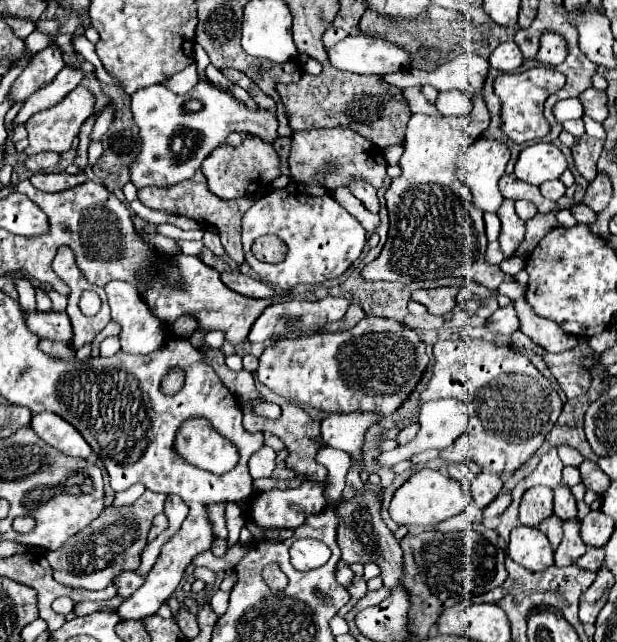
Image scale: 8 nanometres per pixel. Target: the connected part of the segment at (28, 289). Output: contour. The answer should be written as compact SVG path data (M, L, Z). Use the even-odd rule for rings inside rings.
M15 278L17 290L19 290L19 304L23 310L27 312L37 312L37 304L35 304L35 288L29 280L25 278Z

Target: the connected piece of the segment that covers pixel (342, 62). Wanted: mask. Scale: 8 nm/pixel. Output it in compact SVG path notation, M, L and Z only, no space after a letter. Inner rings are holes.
M347 36L333 48L329 48L329 60L335 68L355 74L389 74L409 66L409 52L397 48L391 42Z

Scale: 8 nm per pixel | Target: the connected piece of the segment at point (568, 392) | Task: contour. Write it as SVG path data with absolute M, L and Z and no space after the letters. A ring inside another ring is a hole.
M577 338L577 346L559 354L545 352L543 360L551 374L557 378L561 390L567 398L577 398L587 392L591 384L591 370L579 364L581 356L587 356L591 350L587 346L587 338Z

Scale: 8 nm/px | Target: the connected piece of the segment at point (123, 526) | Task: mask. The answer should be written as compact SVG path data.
M147 490L137 502L129 506L105 506L105 510L85 530L69 538L57 552L45 554L53 566L55 580L73 588L103 590L113 584L117 574L125 570L137 570L153 518L163 512L165 498L165 494Z

